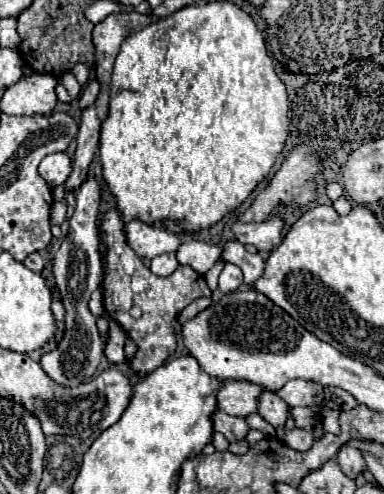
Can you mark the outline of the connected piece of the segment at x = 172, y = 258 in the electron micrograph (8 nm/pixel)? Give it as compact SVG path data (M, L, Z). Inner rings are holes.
M162 253L158 257L152 259L150 263L150 269L154 275L160 275L160 277L166 277L166 275L172 275L172 271L176 271L178 267L178 261L176 261L176 255L174 253Z

